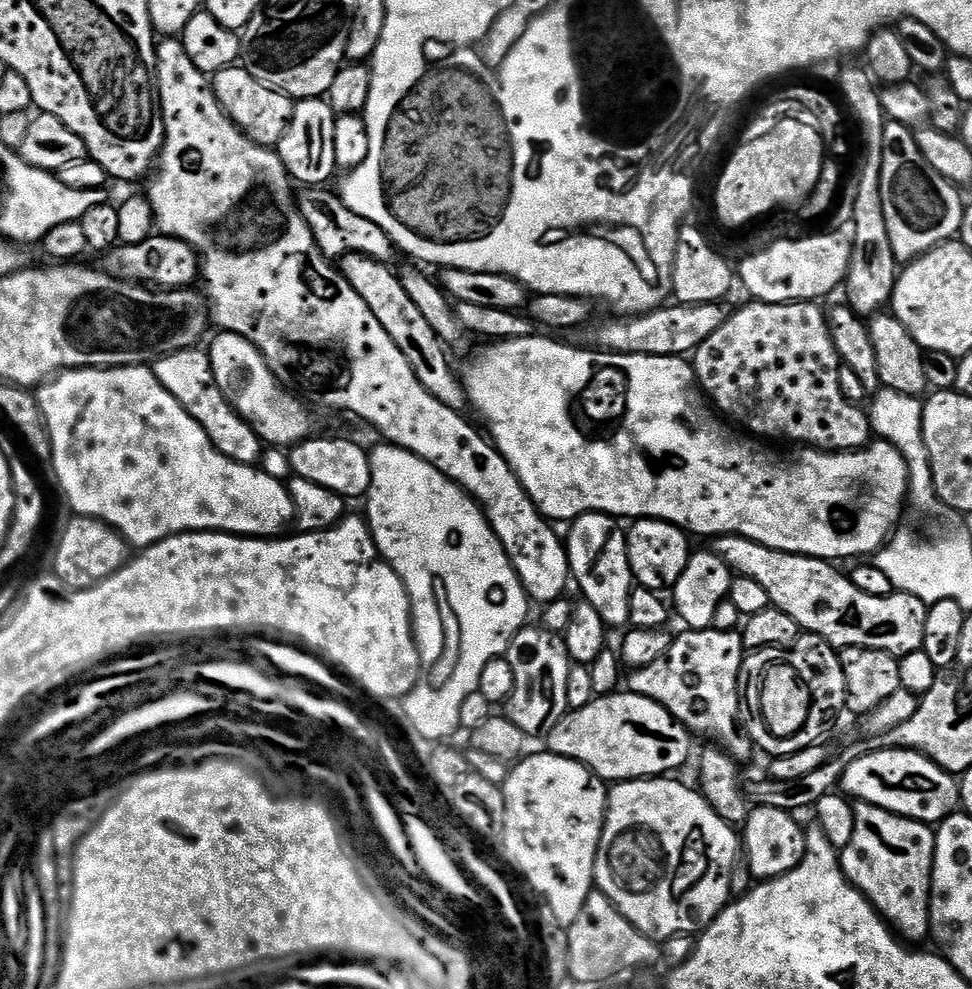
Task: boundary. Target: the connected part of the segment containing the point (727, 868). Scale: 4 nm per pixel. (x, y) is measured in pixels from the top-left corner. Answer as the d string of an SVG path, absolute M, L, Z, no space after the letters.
M649 778L647 780L622 780L613 783L608 788L608 812L604 815L604 829L602 838L598 846L596 855L596 879L595 887L614 906L624 915L631 924L642 934L652 937L657 942L665 942L671 936L680 936L683 932L699 933L708 927L715 920L717 914L723 908L728 907L732 891L730 890L730 874L733 866L742 852L742 840L738 835L737 829L734 829L720 817L716 811L708 805L708 799L701 794L695 787L687 788L684 784L679 784L676 778Z

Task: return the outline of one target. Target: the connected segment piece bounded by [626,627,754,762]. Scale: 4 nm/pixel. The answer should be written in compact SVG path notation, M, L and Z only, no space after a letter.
M714 627L684 630L658 662L635 669L626 684L631 691L670 710L689 732L697 737L709 736L712 739L709 741L723 748L733 760L745 762L754 753L752 739L744 730L740 707L740 668L745 655L744 638L739 631L719 632Z

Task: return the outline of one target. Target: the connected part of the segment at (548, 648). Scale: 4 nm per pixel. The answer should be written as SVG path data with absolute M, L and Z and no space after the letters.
M525 626L512 639L506 659L514 670L514 690L512 697L506 701L508 720L514 722L514 726L518 726L525 737L543 737L569 711L566 702L566 678L572 664L568 659L568 647L557 633L549 632L543 626Z

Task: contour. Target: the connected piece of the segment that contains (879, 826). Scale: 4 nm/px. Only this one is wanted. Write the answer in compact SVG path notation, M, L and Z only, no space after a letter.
M873 804L854 807L854 835L850 846L839 853L848 881L864 893L893 932L905 942L928 940L932 923L928 903L932 901L932 863L936 833L920 820L911 820Z

